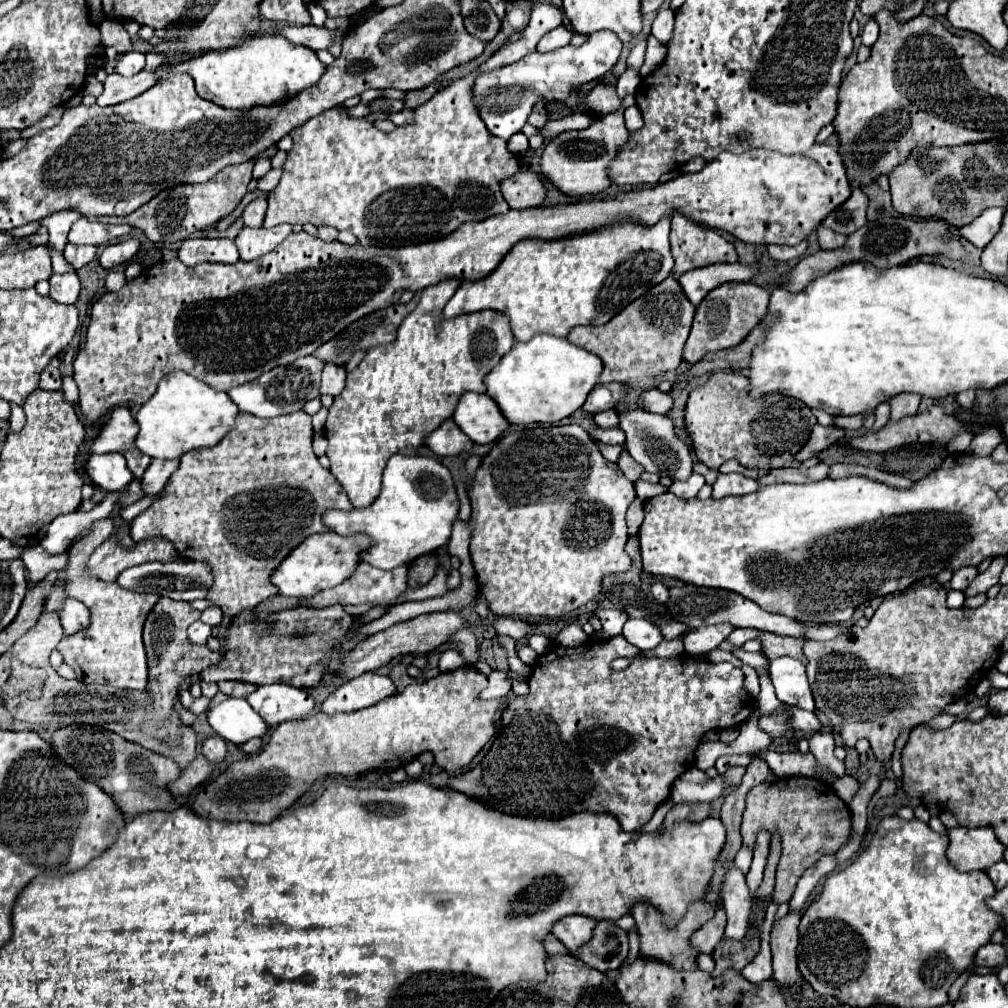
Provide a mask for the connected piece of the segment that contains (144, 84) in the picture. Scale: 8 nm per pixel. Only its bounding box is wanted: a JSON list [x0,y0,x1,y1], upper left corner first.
[98,72,156,106]

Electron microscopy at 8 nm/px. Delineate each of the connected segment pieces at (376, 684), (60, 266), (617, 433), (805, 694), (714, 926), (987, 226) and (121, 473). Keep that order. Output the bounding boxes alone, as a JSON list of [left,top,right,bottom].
[[322,672,396,714],[50,248,74,274],[588,428,624,446],[770,658,814,710],[692,908,726,954],[960,208,1004,248],[86,454,134,492]]

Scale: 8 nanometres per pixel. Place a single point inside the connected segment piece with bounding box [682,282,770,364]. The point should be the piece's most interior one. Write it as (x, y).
(725, 317)

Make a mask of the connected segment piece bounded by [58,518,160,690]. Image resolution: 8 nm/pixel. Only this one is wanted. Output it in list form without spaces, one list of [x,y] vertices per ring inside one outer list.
[[[104,518],[94,522],[82,536],[78,536],[70,546],[70,560],[66,566],[66,592],[70,598],[84,602],[92,612],[92,622],[88,628],[80,630],[74,636],[66,636],[58,650],[64,656],[64,662],[70,664],[78,680],[86,684],[108,684],[114,688],[132,688],[144,690],[148,682],[148,666],[146,666],[146,652],[142,642],[142,628],[146,616],[154,608],[160,596],[154,594],[138,594],[120,588],[116,582],[100,582],[98,578],[86,576],[86,562],[90,554],[112,534],[114,520]]]

